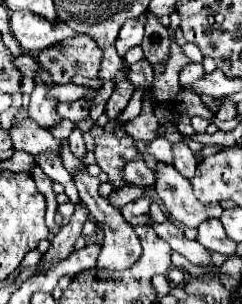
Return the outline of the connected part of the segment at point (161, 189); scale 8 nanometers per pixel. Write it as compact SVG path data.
M156 163L156 183L154 191L158 199L164 203L166 211L174 221L186 227L198 227L206 219L220 219L222 207L220 205L202 205L194 199L190 181L178 175L174 165Z

